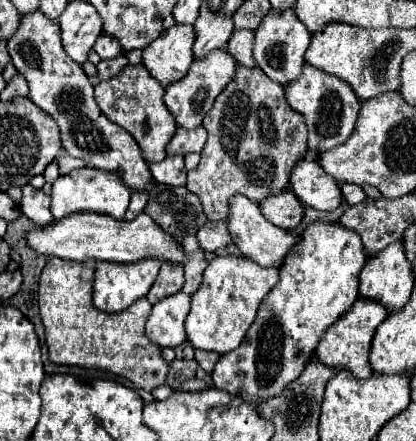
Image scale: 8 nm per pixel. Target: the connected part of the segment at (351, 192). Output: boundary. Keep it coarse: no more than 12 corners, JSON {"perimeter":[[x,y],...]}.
{"perimeter":[[340,185],[344,199],[356,205],[366,199],[362,187]]}

